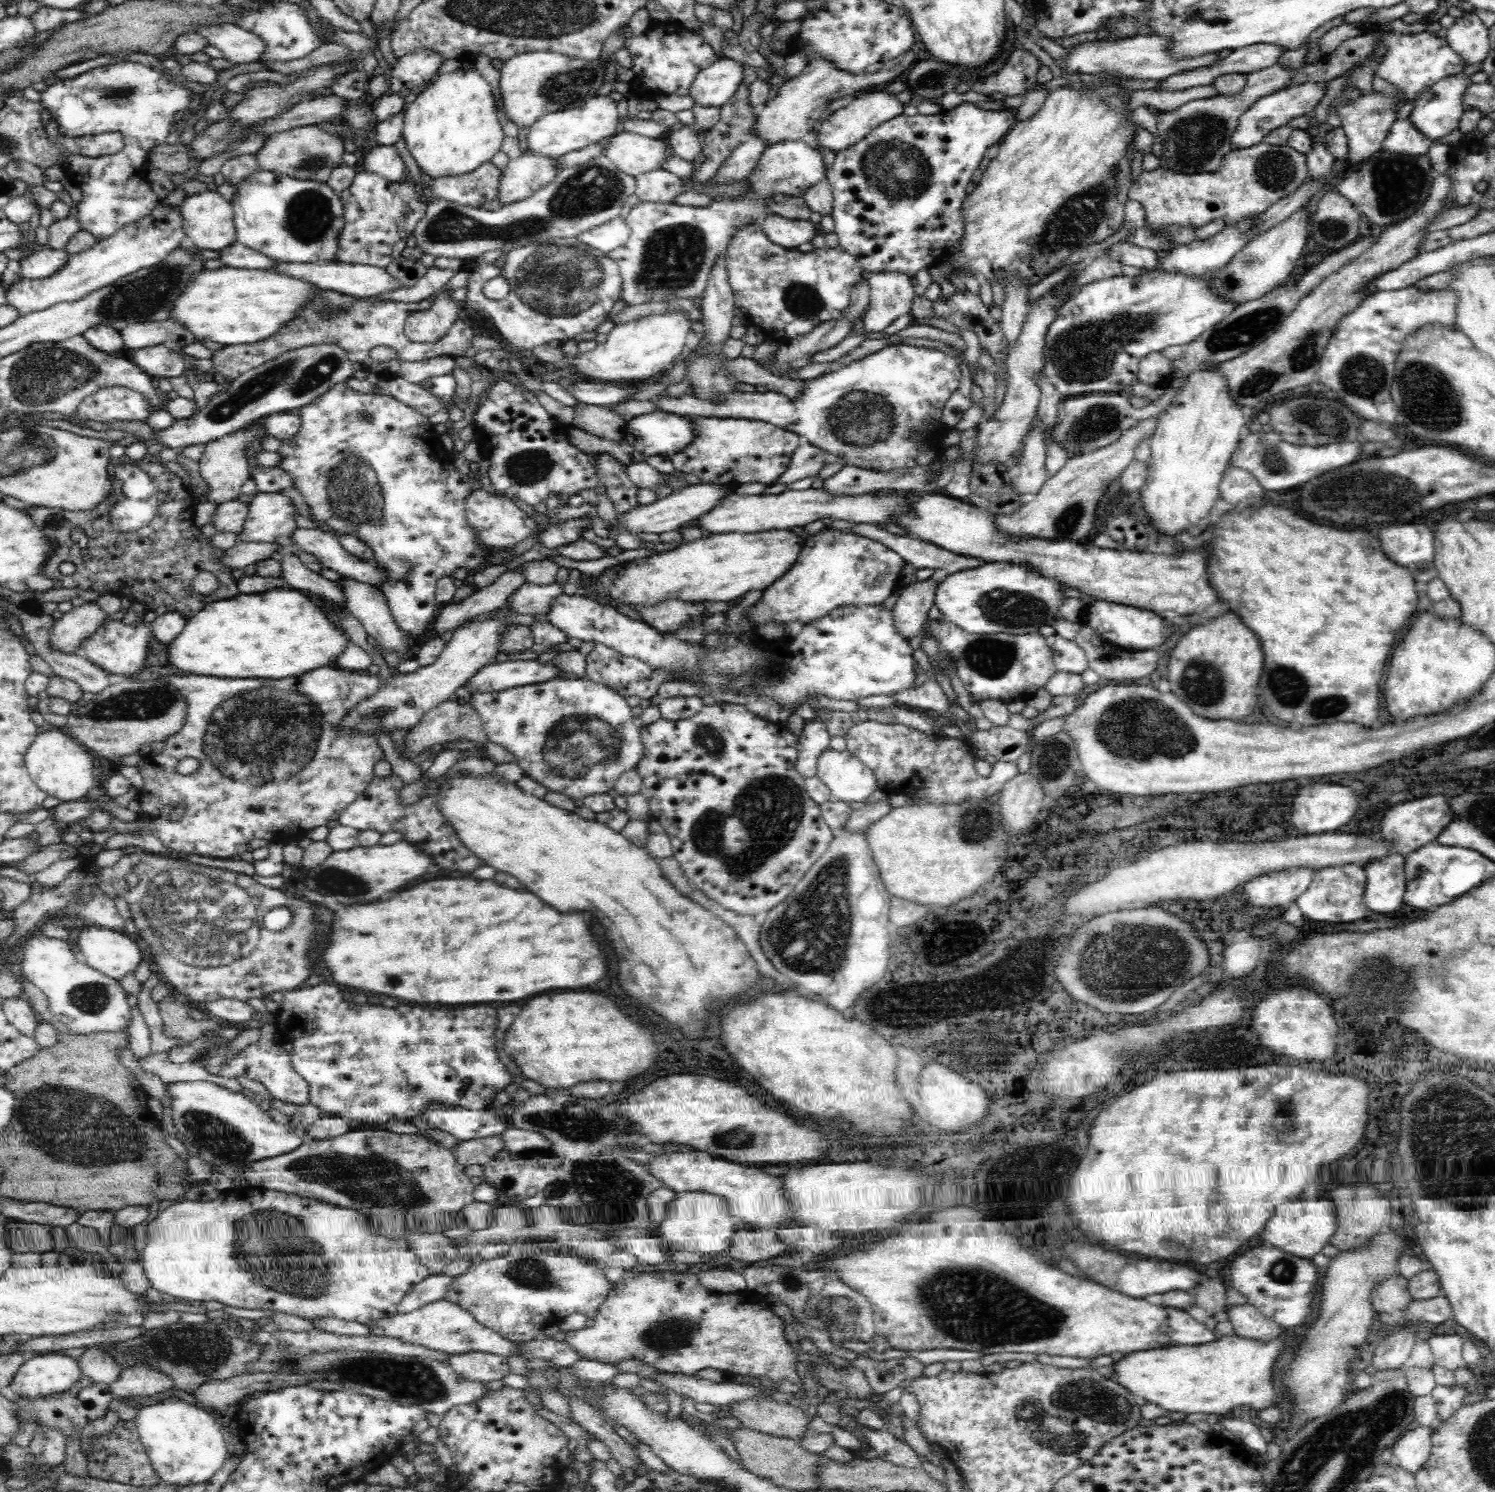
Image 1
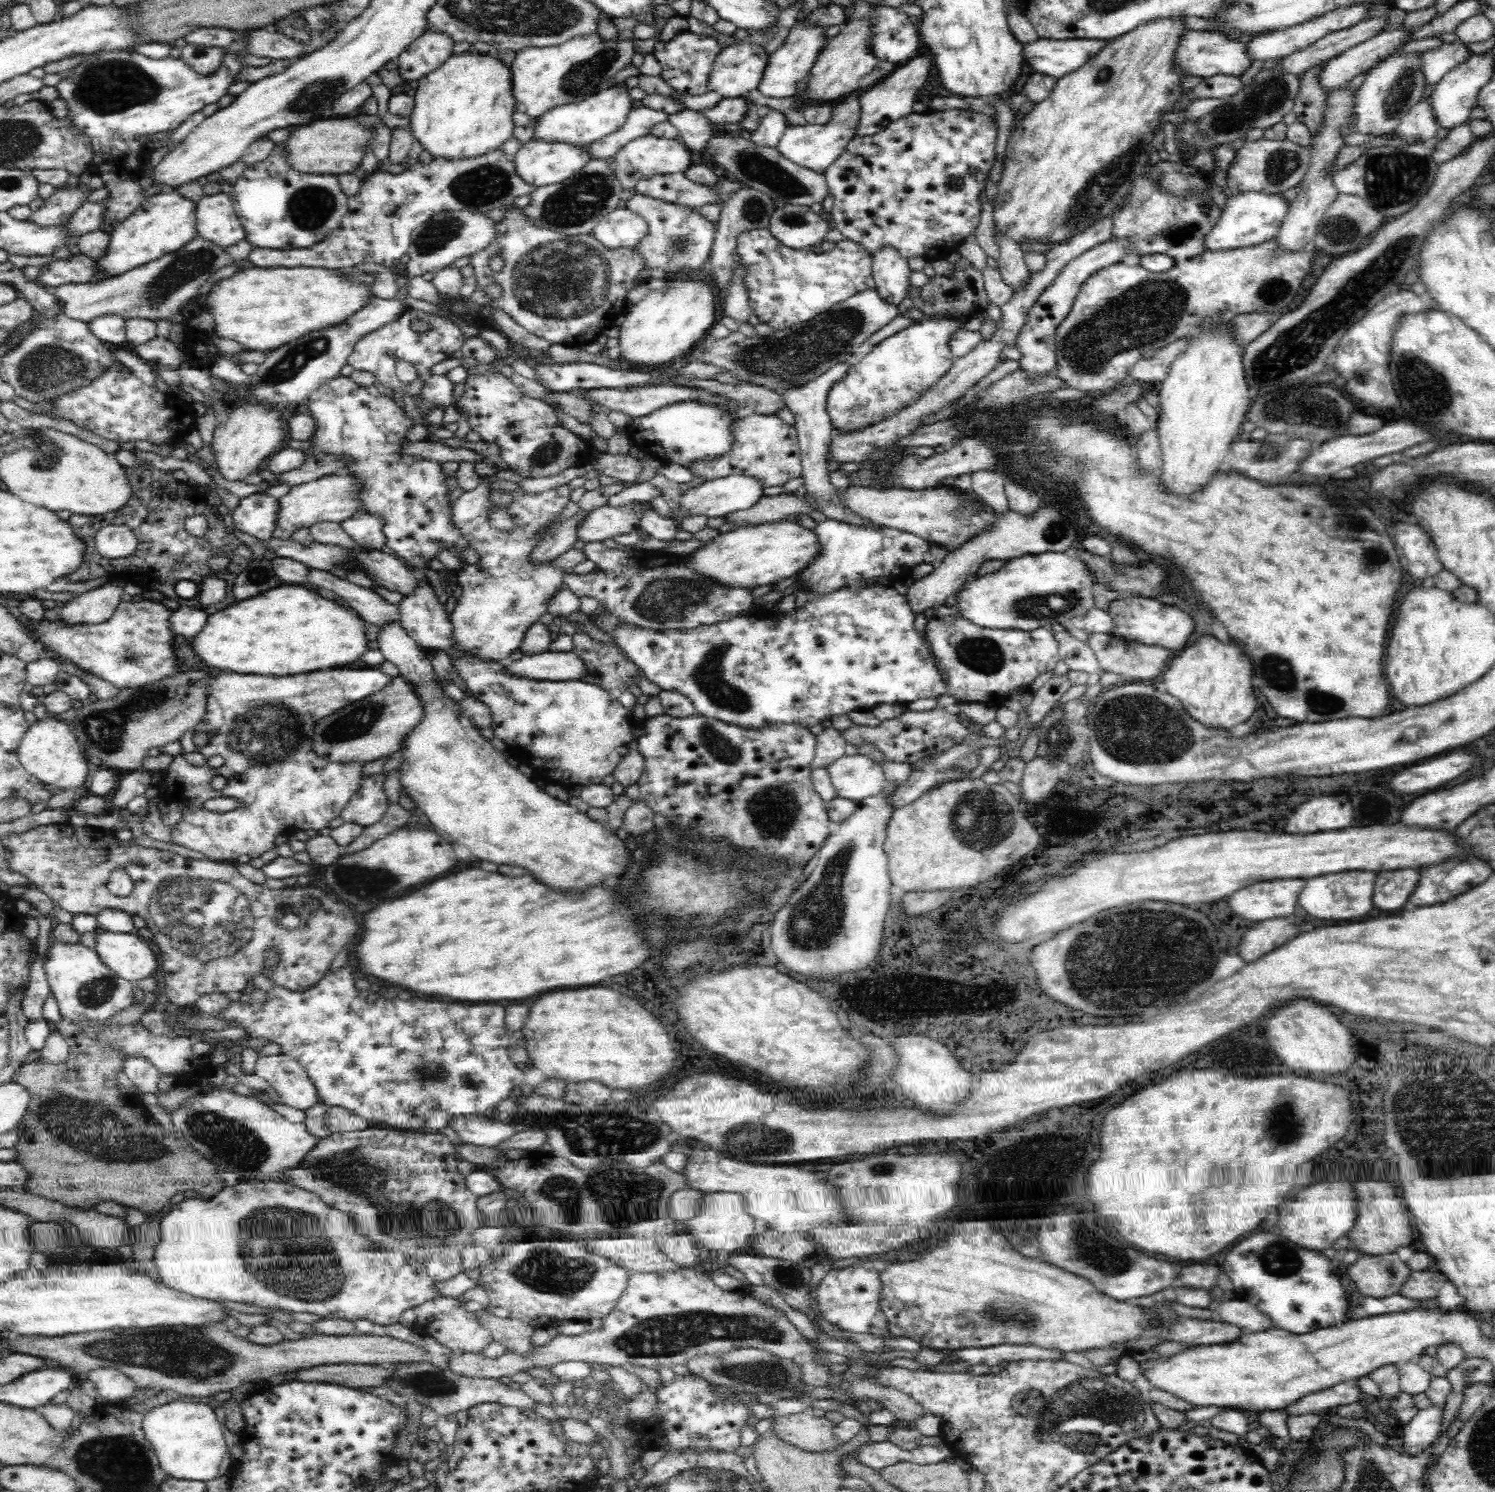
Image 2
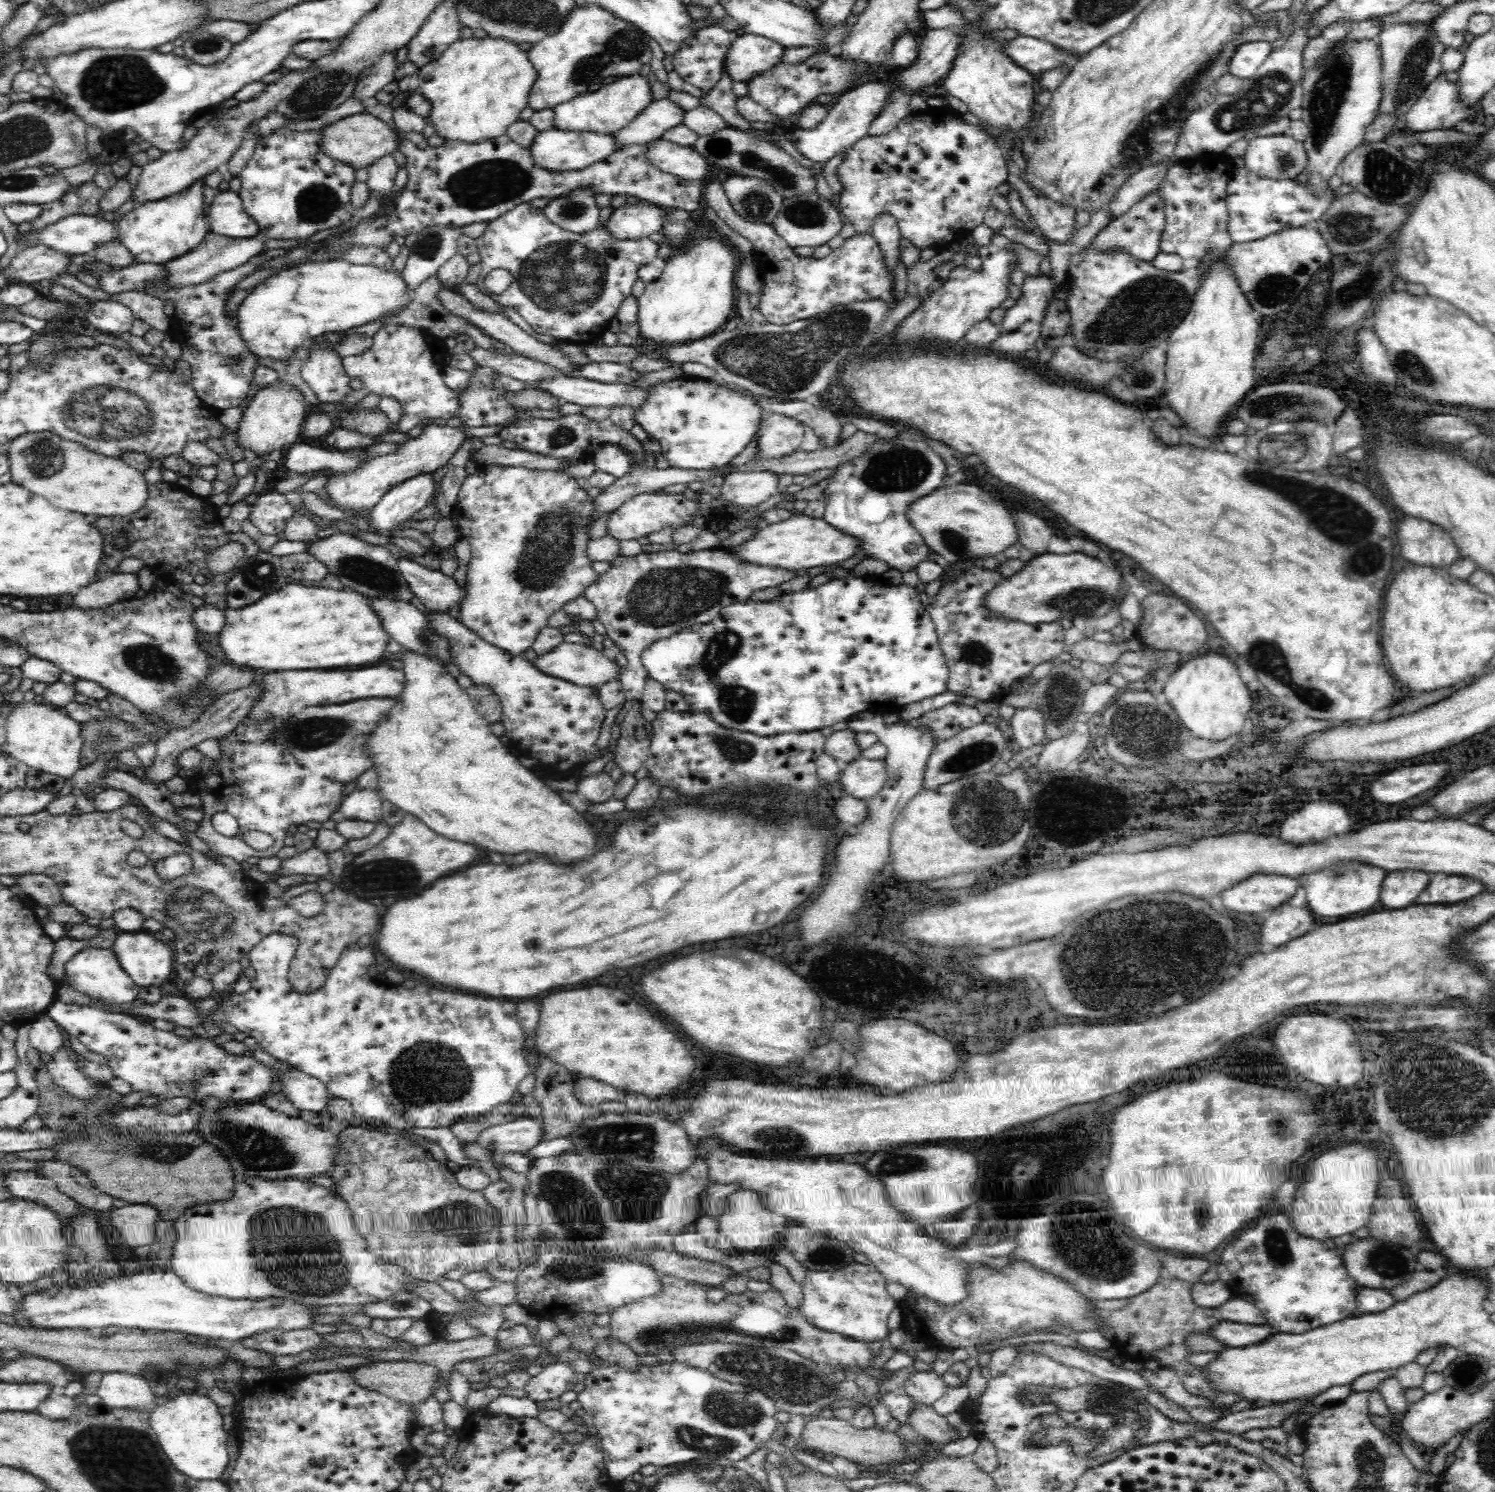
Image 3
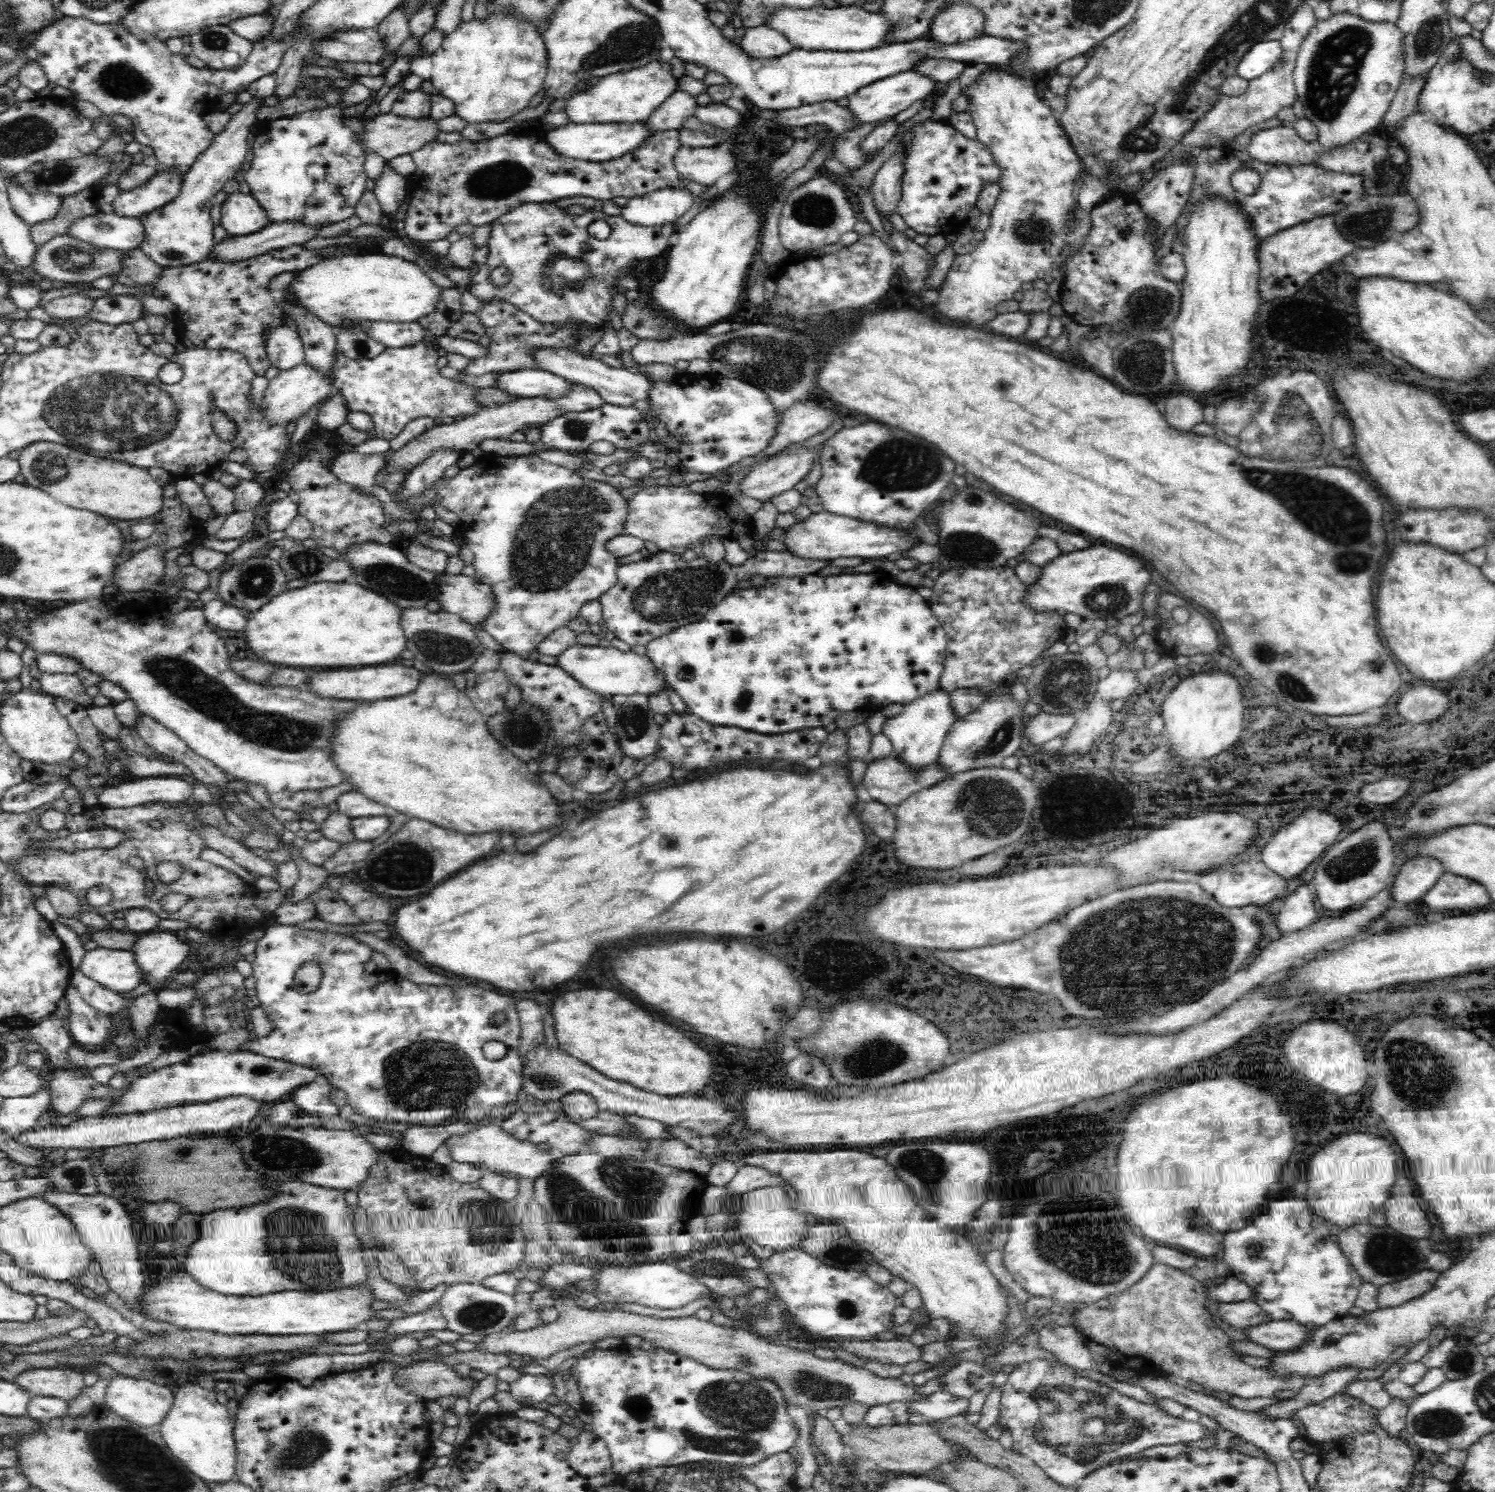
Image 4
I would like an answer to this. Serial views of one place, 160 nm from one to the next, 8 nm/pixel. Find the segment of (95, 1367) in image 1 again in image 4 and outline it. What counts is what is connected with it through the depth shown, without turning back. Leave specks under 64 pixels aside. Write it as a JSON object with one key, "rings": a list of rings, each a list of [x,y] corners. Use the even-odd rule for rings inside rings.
{"rings":[[[113,1374],[105,1388],[105,1404],[118,1416],[132,1422],[138,1426],[154,1426],[159,1425],[166,1417],[172,1406],[174,1395],[167,1386],[158,1385],[156,1383]]]}

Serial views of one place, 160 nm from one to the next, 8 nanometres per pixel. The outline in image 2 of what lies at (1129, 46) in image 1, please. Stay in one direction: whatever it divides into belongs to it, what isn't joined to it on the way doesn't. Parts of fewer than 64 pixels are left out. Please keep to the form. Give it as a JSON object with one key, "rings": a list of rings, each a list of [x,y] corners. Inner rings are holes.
{"rings":[[[1188,30],[1179,38],[1179,46],[1175,50],[1174,62],[1178,68],[1190,76],[1211,77],[1217,74],[1234,75],[1240,77],[1251,66],[1246,46],[1220,33],[1208,33],[1208,31]],[[1048,40],[1023,44],[1023,57],[1037,73],[1062,78],[1094,58],[1110,40]]]}

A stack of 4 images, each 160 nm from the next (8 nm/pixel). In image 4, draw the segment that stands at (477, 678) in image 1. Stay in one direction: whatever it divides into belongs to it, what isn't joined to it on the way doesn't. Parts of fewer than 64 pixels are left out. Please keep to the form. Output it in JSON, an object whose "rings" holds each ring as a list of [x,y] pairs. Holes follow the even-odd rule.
{"rings":[[[574,644],[564,650],[557,658],[555,665],[571,675],[582,687],[598,693],[602,697],[606,694],[652,694],[662,692],[665,683],[664,676],[659,673],[651,660],[644,656],[640,658],[632,652],[620,652],[614,647],[581,646]]]}

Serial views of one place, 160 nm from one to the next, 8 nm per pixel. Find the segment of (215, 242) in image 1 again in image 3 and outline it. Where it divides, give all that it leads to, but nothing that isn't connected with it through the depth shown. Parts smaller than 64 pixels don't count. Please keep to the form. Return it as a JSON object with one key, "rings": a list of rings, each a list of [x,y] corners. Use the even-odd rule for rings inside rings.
{"rings":[[[230,189],[215,196],[206,216],[210,233],[234,239],[250,239],[260,234],[255,220],[243,210],[239,195]]]}

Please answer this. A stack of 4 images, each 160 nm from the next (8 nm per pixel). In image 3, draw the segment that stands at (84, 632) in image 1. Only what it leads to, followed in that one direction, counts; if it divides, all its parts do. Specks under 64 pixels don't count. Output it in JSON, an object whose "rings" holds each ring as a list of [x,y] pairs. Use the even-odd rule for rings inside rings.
{"rings":[[[114,573],[92,583],[72,596],[74,607],[96,610],[130,598],[139,589],[138,576],[131,573]]]}

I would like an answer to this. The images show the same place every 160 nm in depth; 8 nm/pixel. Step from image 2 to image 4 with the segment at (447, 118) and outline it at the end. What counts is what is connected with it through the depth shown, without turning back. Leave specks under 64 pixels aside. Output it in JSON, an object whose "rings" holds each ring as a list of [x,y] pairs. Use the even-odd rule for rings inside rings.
{"rings":[[[500,10],[490,14],[486,22],[460,23],[452,34],[443,38],[441,47],[431,56],[430,82],[437,93],[450,99],[454,105],[454,116],[461,118],[465,126],[484,123],[499,123],[512,118],[528,107],[530,100],[542,89],[547,73],[547,47],[538,28],[528,24],[518,11]]]}

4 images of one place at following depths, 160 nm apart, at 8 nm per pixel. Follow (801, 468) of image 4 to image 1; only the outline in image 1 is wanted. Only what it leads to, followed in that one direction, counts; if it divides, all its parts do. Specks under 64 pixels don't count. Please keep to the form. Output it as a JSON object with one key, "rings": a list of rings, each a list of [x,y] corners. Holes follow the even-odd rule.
{"rings":[[[699,483],[695,485],[688,485],[684,487],[681,491],[670,494],[661,500],[656,499],[652,504],[642,504],[636,506],[635,509],[629,510],[626,514],[618,514],[616,516],[615,522],[607,522],[608,537],[615,538],[619,533],[629,532],[630,534],[640,534],[640,532],[647,532],[654,534],[660,534],[661,532],[670,532],[670,530],[678,530],[681,528],[682,524],[694,520],[696,516],[702,516],[706,510],[710,510],[720,498],[728,496],[734,492],[734,486],[722,484],[721,487],[718,485],[712,485],[712,483]]]}

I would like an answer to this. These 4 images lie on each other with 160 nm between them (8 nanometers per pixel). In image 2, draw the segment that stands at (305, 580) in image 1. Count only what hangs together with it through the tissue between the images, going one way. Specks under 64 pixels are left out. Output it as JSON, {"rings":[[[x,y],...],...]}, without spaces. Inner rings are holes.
{"rings":[[[306,567],[308,574],[306,574],[305,586],[331,590],[338,600],[348,602],[366,622],[374,626],[382,626],[390,620],[398,620],[398,605],[390,604],[370,589],[348,582],[330,572]]]}

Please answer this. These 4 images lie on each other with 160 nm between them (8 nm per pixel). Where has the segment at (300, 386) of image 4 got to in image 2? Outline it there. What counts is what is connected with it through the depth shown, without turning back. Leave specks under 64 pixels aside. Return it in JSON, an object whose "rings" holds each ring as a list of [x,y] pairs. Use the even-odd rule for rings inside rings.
{"rings":[[[264,403],[242,405],[228,415],[228,420],[214,429],[210,447],[214,455],[215,468],[226,480],[236,482],[255,472],[264,458],[270,458],[287,447],[287,424],[284,424],[280,410],[264,406]]]}

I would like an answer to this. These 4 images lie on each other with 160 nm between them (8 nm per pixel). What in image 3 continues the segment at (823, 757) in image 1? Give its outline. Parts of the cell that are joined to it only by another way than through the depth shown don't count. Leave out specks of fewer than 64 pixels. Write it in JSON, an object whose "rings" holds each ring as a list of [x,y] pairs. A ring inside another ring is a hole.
{"rings":[[[861,754],[839,773],[839,782],[846,794],[858,800],[874,796],[887,782],[885,761],[869,759]]]}

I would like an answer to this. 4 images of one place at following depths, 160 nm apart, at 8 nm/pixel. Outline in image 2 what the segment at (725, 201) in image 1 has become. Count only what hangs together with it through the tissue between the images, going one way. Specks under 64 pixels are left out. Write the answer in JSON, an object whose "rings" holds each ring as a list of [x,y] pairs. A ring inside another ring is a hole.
{"rings":[[[857,94],[832,104],[832,120],[826,124],[805,126],[789,124],[775,146],[776,151],[797,166],[825,175],[828,166],[836,161],[836,157],[844,150],[846,144],[855,137],[852,130],[858,124],[858,120],[860,120],[860,105]],[[642,194],[632,196],[627,201],[626,209],[635,212],[647,222],[648,235],[630,250],[639,252],[646,259],[643,261],[643,270],[648,270],[648,278],[672,279],[673,275],[704,272],[704,268],[709,265],[717,225],[702,217],[699,210],[655,200]]]}

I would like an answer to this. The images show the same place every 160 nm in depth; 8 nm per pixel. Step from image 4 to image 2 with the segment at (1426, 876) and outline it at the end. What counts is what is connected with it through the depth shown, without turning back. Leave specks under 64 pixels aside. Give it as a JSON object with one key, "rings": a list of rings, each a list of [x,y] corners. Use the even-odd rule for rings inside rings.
{"rings":[[[1403,868],[1378,872],[1374,880],[1373,906],[1380,910],[1396,910],[1404,906],[1418,881],[1417,869]]]}

